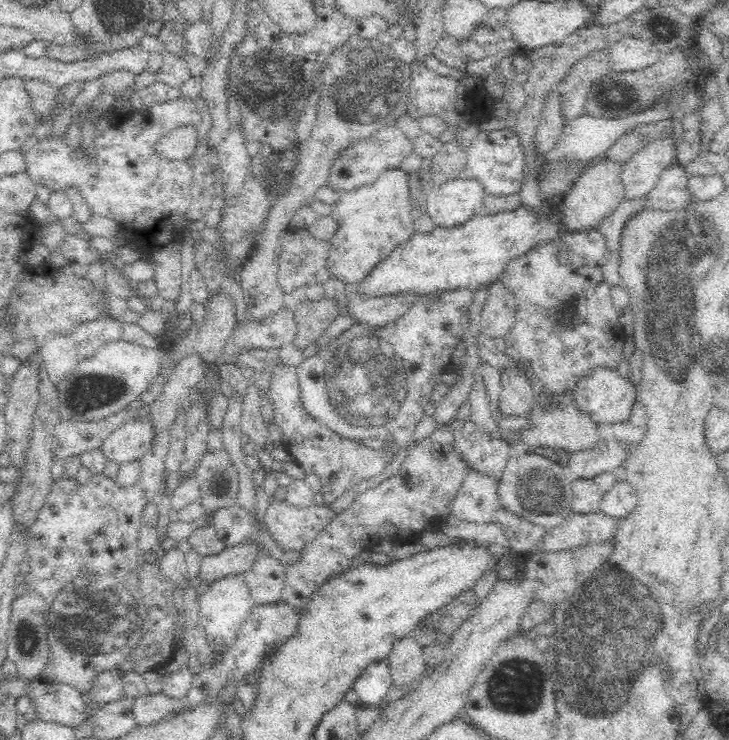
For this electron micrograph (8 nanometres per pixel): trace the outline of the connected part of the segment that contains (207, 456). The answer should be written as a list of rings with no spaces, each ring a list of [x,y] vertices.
[[[224,447],[206,451],[194,472],[198,479],[198,502],[205,511],[236,505],[239,472]]]

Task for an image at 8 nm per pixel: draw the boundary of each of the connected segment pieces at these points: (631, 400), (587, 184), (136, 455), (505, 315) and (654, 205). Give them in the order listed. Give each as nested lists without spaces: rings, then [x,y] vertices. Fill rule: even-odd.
[[[596,367],[587,370],[578,381],[575,390],[570,394],[572,394],[578,407],[588,412],[590,417],[604,429],[607,429],[612,423],[626,420],[630,416],[634,404],[639,400],[637,397],[638,386],[632,383],[629,377],[618,374],[617,369],[608,367]]]
[[[595,160],[587,170],[576,179],[572,188],[565,194],[562,202],[555,206],[558,219],[565,233],[599,231],[598,224],[626,200],[624,185],[620,180],[622,164],[606,160]]]
[[[152,415],[131,417],[104,439],[100,448],[108,460],[119,465],[138,462],[154,442]]]
[[[500,281],[490,288],[482,310],[482,332],[490,338],[504,338],[515,321],[517,306],[512,291]]]
[[[680,165],[666,168],[656,186],[646,194],[650,209],[678,211],[688,208],[696,198],[688,189],[689,175]]]

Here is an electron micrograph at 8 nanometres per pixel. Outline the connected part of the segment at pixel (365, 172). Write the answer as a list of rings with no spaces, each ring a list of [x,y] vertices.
[[[396,125],[386,126],[375,131],[370,137],[356,142],[340,152],[333,161],[328,183],[342,194],[376,181],[376,178],[390,169],[400,167],[403,161],[413,153],[415,146]]]

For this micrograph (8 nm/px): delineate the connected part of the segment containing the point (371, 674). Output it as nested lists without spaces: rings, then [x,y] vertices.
[[[388,661],[369,664],[353,683],[361,706],[381,706],[390,698],[393,680]]]

